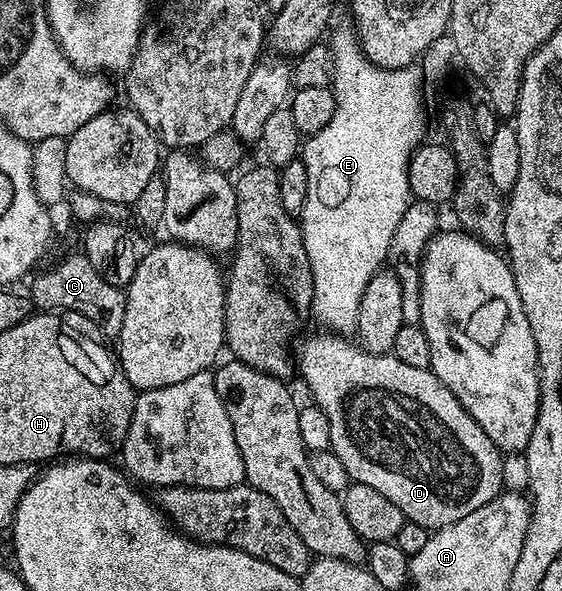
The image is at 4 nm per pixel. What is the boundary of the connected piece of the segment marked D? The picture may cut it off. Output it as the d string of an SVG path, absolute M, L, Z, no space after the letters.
M338 333L322 334L309 336L299 351L297 347L297 371L303 374L315 398L314 406L320 407L329 419L331 450L341 457L341 465L345 465L354 482L377 489L401 509L406 522L428 529L453 525L453 521L469 517L473 509L481 509L481 505L500 494L503 455L430 369L413 369L413 365L404 365L390 353L374 355Z

